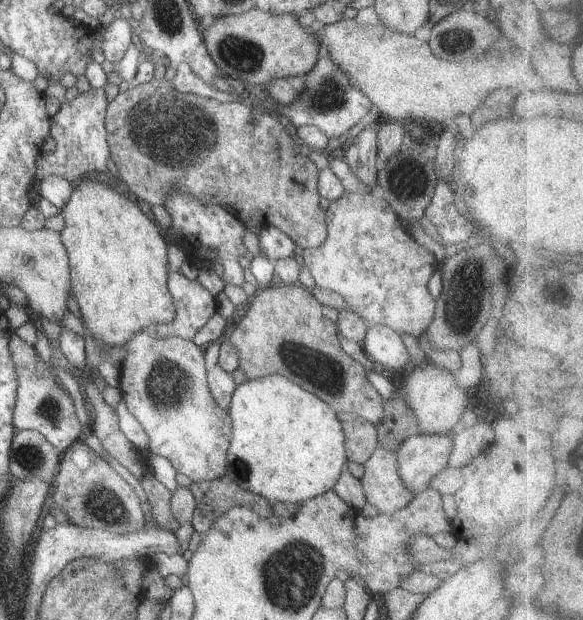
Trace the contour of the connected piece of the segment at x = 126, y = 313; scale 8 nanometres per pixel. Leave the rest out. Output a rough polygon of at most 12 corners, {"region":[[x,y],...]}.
{"region":[[96,176],[61,209],[89,339],[173,321],[168,244]]}

